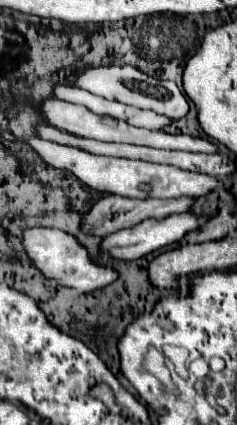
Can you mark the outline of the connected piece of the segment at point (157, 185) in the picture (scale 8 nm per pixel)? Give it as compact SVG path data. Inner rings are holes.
M27 137L25 143L43 159L53 169L63 169L73 173L83 185L89 189L101 191L101 193L111 193L111 195L121 195L121 197L131 197L131 199L177 199L177 197L199 197L207 195L209 191L219 187L219 181L209 175L201 173L189 173L181 171L171 165L157 165L157 163L145 163L145 161L133 161L133 159L119 159L119 157L99 157L99 155L89 155L81 149L75 147L63 147L57 143L41 141L37 137Z

